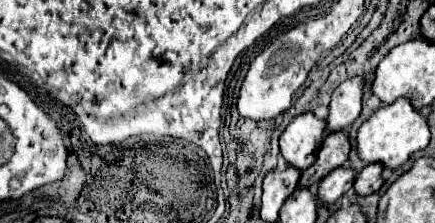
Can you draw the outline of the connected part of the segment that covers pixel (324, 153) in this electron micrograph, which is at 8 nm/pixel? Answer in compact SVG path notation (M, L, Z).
M345 129L333 131L331 135L327 135L317 153L315 163L301 173L299 185L301 187L313 185L315 181L321 181L329 171L345 165L349 149L351 149L351 143L349 143L349 133Z

